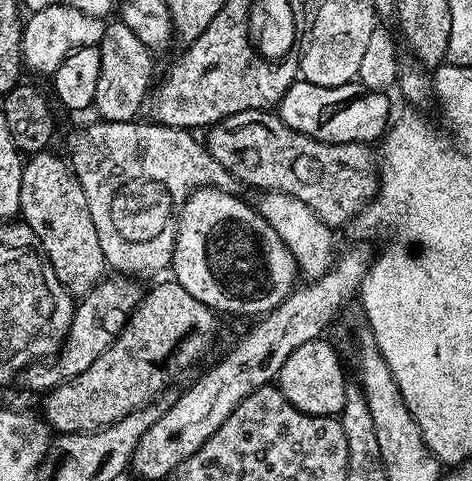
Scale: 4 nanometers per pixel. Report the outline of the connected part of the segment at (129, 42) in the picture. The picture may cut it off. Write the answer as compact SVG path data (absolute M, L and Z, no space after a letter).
M115 19L112 25L108 24L103 30L103 37L100 39L97 46L99 54L101 55L101 75L97 75L97 91L95 92L95 103L93 106L94 112L99 112L98 116L104 121L133 121L140 116L139 105L135 101L131 101L131 81L139 81L139 89L143 93L150 94L153 89L153 84L151 85L151 59L153 59L153 53L147 49L144 43L125 25L120 19Z

